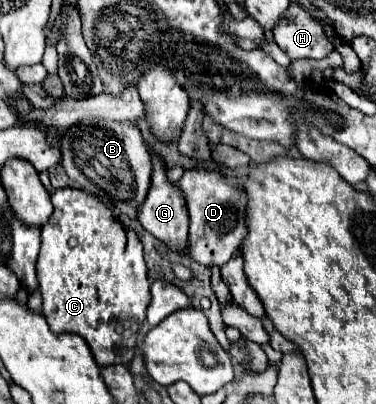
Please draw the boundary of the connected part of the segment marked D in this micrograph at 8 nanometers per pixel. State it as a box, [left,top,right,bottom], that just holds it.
[177,171,247,265]

